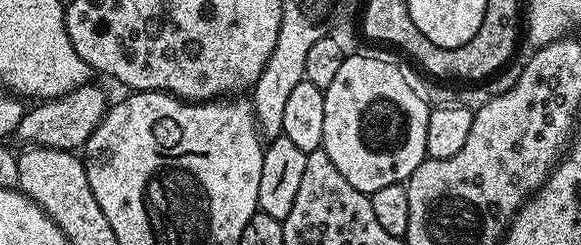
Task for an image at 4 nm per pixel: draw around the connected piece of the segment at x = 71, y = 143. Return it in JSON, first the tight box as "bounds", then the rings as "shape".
{"bounds":[17,82,108,150],"shape":[[[87,82],[68,94],[56,97],[55,100],[44,100],[35,105],[35,108],[27,107],[20,118],[17,139],[22,139],[26,146],[78,150],[85,145],[87,138],[94,133],[98,123],[106,115],[108,99],[106,100],[104,89],[97,88],[94,82]]]}

